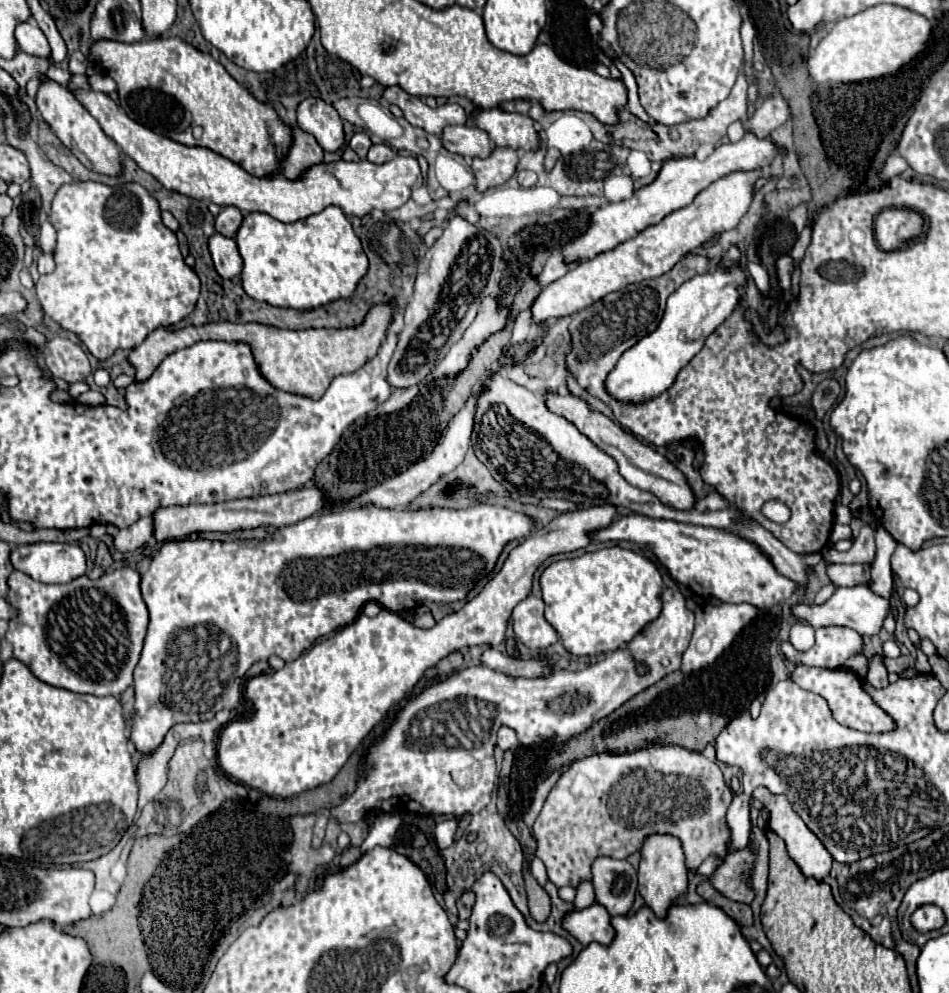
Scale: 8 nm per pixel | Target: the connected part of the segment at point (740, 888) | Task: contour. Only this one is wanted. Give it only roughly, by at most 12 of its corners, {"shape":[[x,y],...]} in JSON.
{"shape":[[674,745],[572,763],[534,821],[556,887],[674,835],[686,867],[750,903],[732,793]]}

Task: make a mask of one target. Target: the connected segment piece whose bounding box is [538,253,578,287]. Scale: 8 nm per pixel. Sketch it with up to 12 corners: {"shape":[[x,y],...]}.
{"shape":[[554,253],[538,277],[540,287],[560,279],[578,263],[564,263]]}

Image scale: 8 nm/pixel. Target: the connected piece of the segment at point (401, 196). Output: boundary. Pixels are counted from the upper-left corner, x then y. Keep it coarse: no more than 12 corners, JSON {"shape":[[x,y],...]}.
{"shape":[[106,93],[72,95],[166,189],[282,223],[328,205],[398,209],[416,157],[320,163],[260,179],[132,121]]}

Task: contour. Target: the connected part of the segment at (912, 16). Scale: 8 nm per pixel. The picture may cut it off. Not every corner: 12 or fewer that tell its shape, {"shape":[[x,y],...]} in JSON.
{"shape":[[876,5],[808,55],[814,83],[858,83],[910,63],[926,17]]}

